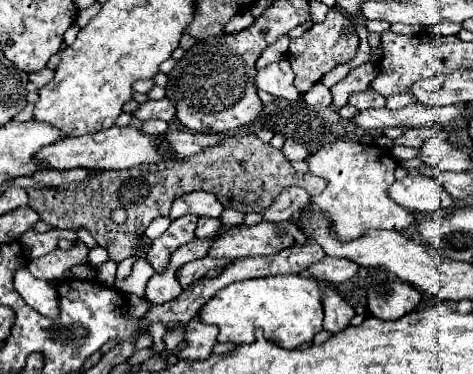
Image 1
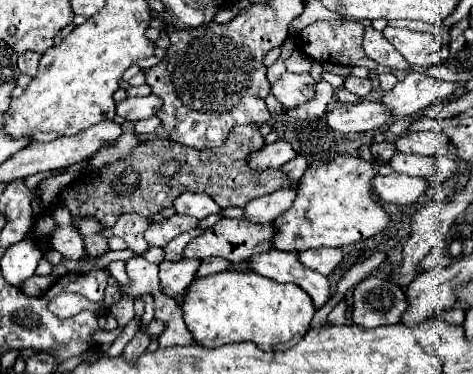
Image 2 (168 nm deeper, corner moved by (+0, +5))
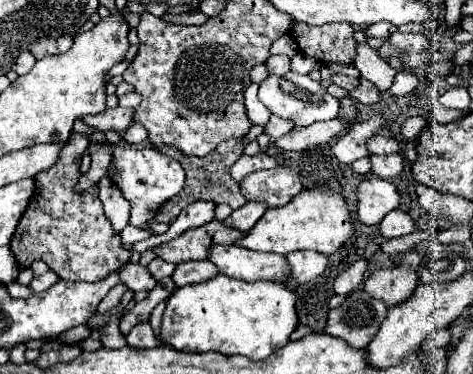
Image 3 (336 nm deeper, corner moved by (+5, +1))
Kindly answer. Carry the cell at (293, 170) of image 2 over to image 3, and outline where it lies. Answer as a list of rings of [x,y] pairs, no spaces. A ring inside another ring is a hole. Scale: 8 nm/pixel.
[[[285,166],[253,172],[245,176],[239,182],[239,186],[241,186],[241,194],[249,202],[263,202],[269,208],[287,204],[293,196],[297,196],[303,190],[299,176]]]

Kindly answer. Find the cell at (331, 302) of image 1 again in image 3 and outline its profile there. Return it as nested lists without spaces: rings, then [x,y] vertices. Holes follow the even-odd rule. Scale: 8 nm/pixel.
[[[211,246],[207,252],[219,274],[239,280],[277,280],[283,282],[287,276],[287,260],[281,254],[263,254],[239,246]]]

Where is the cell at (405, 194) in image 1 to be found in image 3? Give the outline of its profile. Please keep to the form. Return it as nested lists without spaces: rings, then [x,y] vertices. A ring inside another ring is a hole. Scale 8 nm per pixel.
[[[367,178],[357,186],[357,220],[365,226],[379,224],[385,214],[399,206],[395,184],[383,178]]]

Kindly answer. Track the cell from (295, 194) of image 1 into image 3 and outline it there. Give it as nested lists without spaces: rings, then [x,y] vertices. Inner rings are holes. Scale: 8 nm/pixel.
[[[247,202],[245,206],[233,210],[233,214],[229,218],[225,218],[225,226],[231,226],[235,230],[241,230],[241,232],[249,232],[255,222],[265,214],[267,206],[259,204],[259,202]]]

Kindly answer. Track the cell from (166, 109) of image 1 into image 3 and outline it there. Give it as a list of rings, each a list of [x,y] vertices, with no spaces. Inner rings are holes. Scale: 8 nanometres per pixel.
[[[113,108],[113,110],[105,110],[103,114],[95,114],[95,116],[85,116],[83,122],[87,126],[91,126],[93,130],[99,132],[109,132],[109,130],[127,130],[133,122],[133,110],[131,108]]]

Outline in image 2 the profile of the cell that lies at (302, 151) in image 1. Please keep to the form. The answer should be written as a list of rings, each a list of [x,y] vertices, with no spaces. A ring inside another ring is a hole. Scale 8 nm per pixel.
[[[278,140],[274,144],[268,144],[264,152],[258,152],[256,156],[252,156],[252,166],[256,166],[256,168],[284,166],[288,160],[292,160],[296,156],[298,156],[298,152],[286,140]]]

